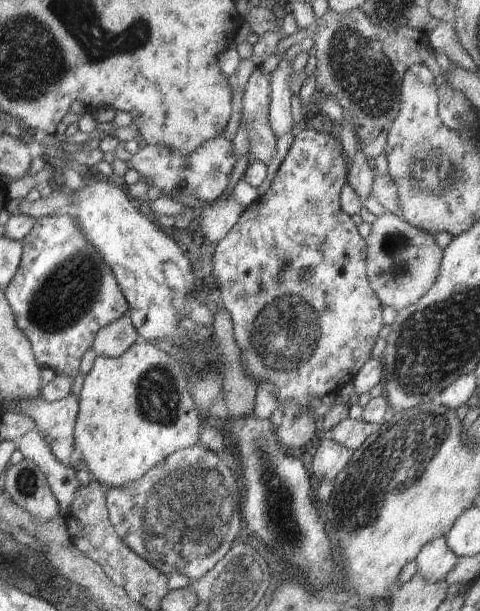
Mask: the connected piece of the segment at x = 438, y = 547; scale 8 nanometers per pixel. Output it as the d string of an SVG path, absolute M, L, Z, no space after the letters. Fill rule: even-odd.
M442 536L420 550L416 558L417 572L428 583L445 581L449 572L456 567L458 560L459 557L449 551L446 538Z

